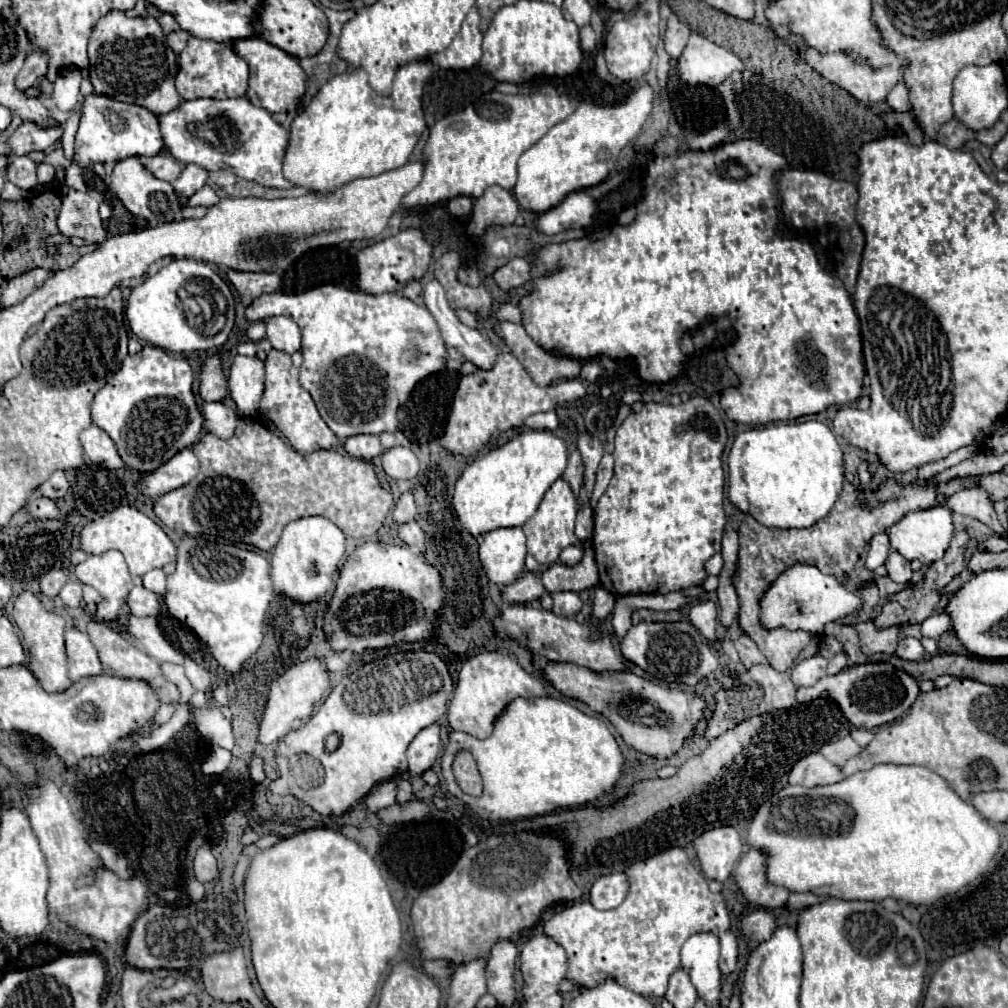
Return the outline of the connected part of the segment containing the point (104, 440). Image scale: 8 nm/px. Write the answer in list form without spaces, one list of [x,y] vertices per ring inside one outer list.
[[[90,426],[86,428],[82,434],[80,434],[80,442],[84,446],[84,452],[86,456],[94,462],[94,464],[100,464],[108,470],[118,470],[124,466],[124,462],[120,460],[118,452],[116,452],[116,446],[114,442],[110,440],[110,436],[100,430],[98,426]]]

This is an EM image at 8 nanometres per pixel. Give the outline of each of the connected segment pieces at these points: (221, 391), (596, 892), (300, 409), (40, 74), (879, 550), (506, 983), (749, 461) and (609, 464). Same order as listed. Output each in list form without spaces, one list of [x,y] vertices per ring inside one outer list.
[[[212,356],[206,360],[200,372],[200,396],[206,402],[220,402],[228,394],[228,380],[220,368],[220,358]]]
[[[622,872],[600,876],[590,888],[590,904],[598,910],[610,910],[622,904],[628,892],[628,880]]]
[[[272,350],[264,364],[266,364],[266,390],[264,390],[264,396],[260,402],[260,412],[268,420],[272,420],[272,424],[288,438],[288,442],[300,454],[308,454],[308,452],[314,452],[320,448],[334,448],[338,444],[338,438],[332,434],[332,430],[320,418],[312,396],[300,386],[298,368],[292,364],[290,356],[286,352]]]
[[[34,50],[24,62],[24,68],[16,78],[16,86],[20,90],[26,90],[34,86],[40,78],[44,78],[46,72],[48,72],[48,54],[44,50]]]
[[[876,534],[870,540],[870,548],[868,548],[868,558],[866,558],[866,568],[868,570],[876,570],[878,566],[882,566],[886,562],[890,554],[890,542],[886,534]]]
[[[496,940],[490,950],[486,964],[488,992],[502,1004],[510,1006],[514,1002],[514,968],[516,968],[518,948],[512,940]]]
[[[796,420],[752,428],[736,436],[728,454],[728,498],[742,512],[770,528],[810,528],[832,510],[844,486],[844,456],[832,430],[818,420]]]
[[[604,454],[600,466],[598,466],[598,472],[596,472],[596,486],[594,486],[594,492],[592,492],[592,506],[596,506],[598,498],[604,494],[604,490],[608,488],[610,480],[612,480],[612,474],[614,474],[614,456],[612,454]]]

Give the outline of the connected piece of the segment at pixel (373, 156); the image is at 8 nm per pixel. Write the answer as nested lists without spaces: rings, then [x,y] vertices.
[[[430,58],[402,64],[396,70],[392,94],[388,96],[378,94],[368,84],[368,76],[362,68],[348,68],[340,76],[334,76],[292,122],[284,176],[296,186],[326,194],[354,178],[378,176],[404,166],[426,130],[422,92],[430,74]]]

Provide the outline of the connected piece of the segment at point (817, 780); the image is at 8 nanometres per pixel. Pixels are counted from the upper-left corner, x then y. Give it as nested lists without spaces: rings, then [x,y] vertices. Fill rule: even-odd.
[[[808,754],[806,758],[798,760],[798,764],[790,772],[790,784],[814,788],[814,786],[824,786],[824,784],[836,784],[844,780],[846,774],[842,772],[840,766],[832,764],[820,754]]]

